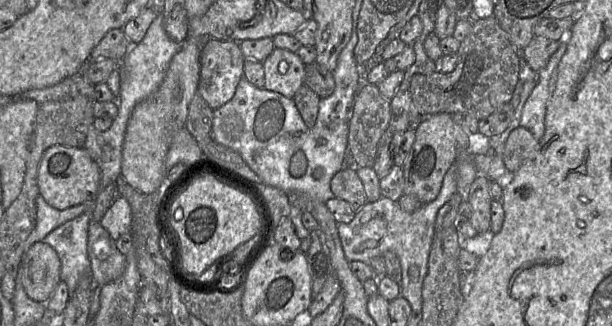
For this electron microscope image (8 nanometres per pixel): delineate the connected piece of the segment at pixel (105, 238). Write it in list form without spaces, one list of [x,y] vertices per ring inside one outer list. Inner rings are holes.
[[[100,222],[89,223],[87,253],[93,280],[98,286],[103,286],[123,274],[126,256],[117,249],[115,240]]]

